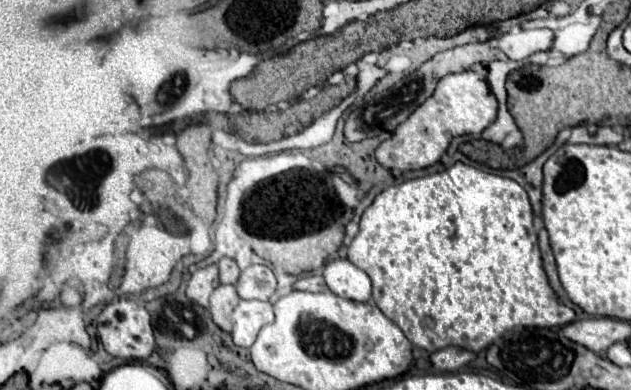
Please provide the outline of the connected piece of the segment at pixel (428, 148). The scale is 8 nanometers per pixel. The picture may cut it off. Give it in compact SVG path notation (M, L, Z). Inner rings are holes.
M477 72L447 74L439 80L433 96L429 96L405 122L397 126L393 136L379 144L375 158L385 168L421 170L439 162L451 140L463 134L481 134L497 116L497 100L487 82Z

